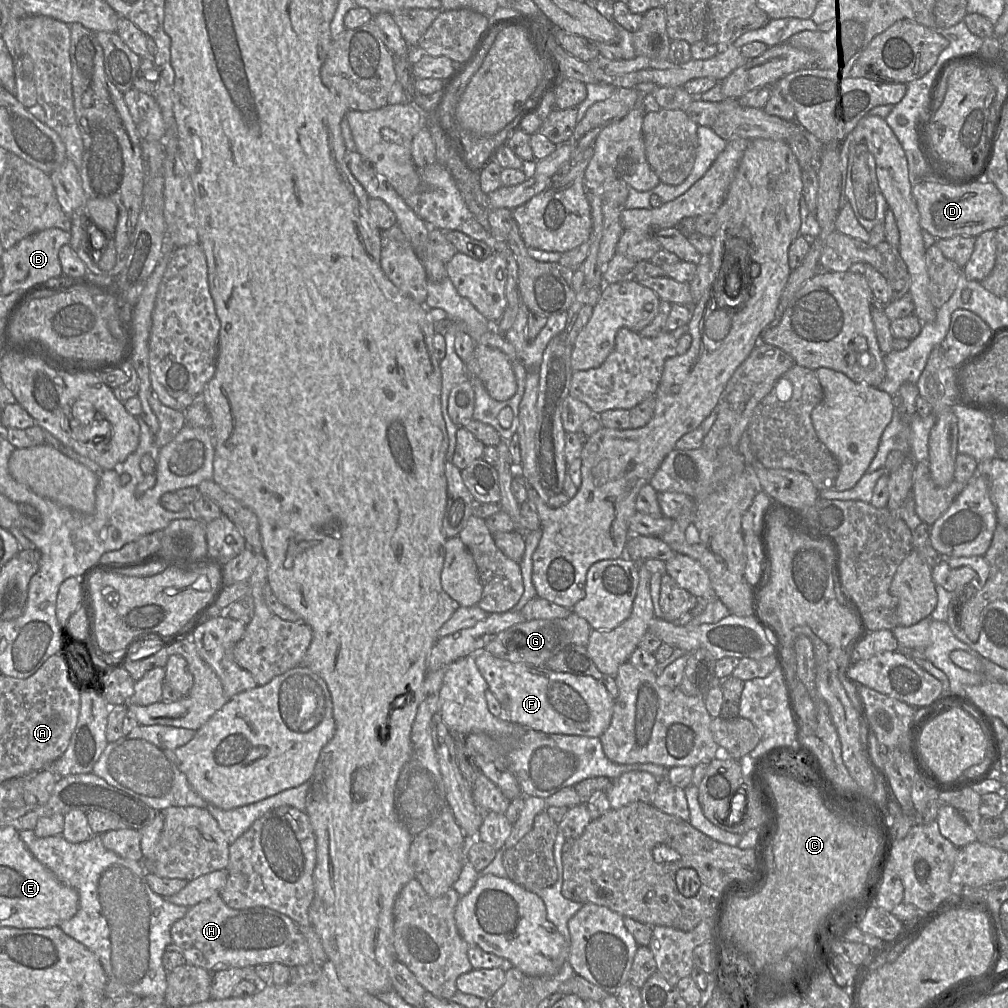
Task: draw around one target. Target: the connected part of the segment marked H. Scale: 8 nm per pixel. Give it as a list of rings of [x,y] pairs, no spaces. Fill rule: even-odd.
[[[220,894],[189,907],[186,915],[172,925],[171,938],[172,943],[183,953],[187,964],[209,972],[266,963],[293,967],[313,961],[305,937],[290,917],[261,906],[233,909],[223,901]]]

